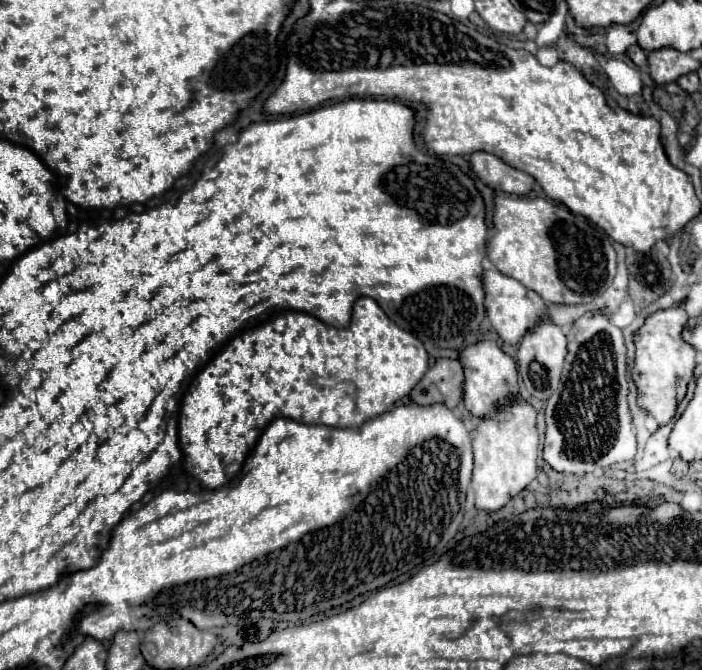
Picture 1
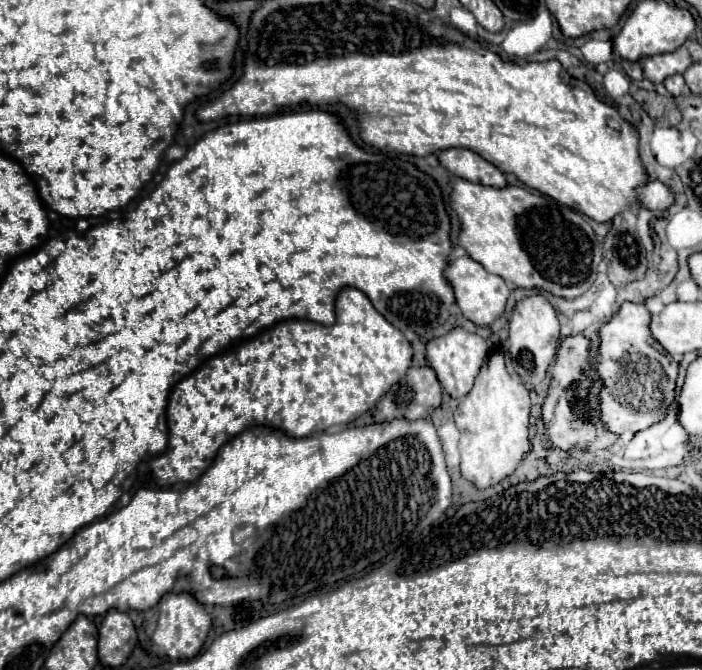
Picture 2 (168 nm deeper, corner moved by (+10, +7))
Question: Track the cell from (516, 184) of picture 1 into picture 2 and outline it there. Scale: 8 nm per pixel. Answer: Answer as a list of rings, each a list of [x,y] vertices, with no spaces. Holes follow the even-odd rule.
[[[446,149],[438,155],[440,163],[456,177],[490,187],[506,187],[506,175],[470,149]]]

